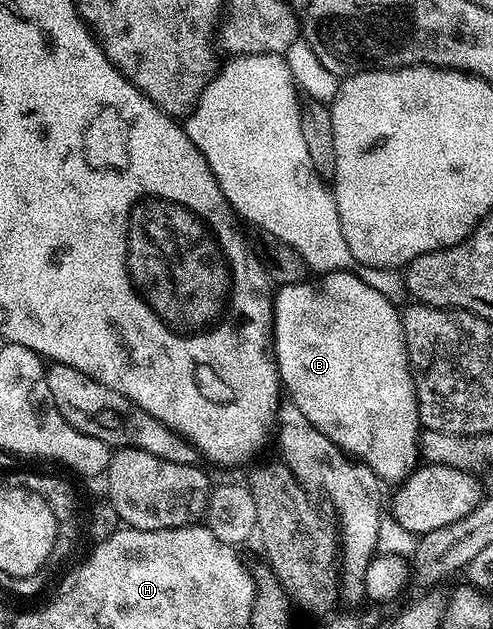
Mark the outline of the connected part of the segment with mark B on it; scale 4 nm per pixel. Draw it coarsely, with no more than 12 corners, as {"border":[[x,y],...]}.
{"border":[[354,271],[275,290],[283,392],[385,483],[418,465],[401,310]]}

